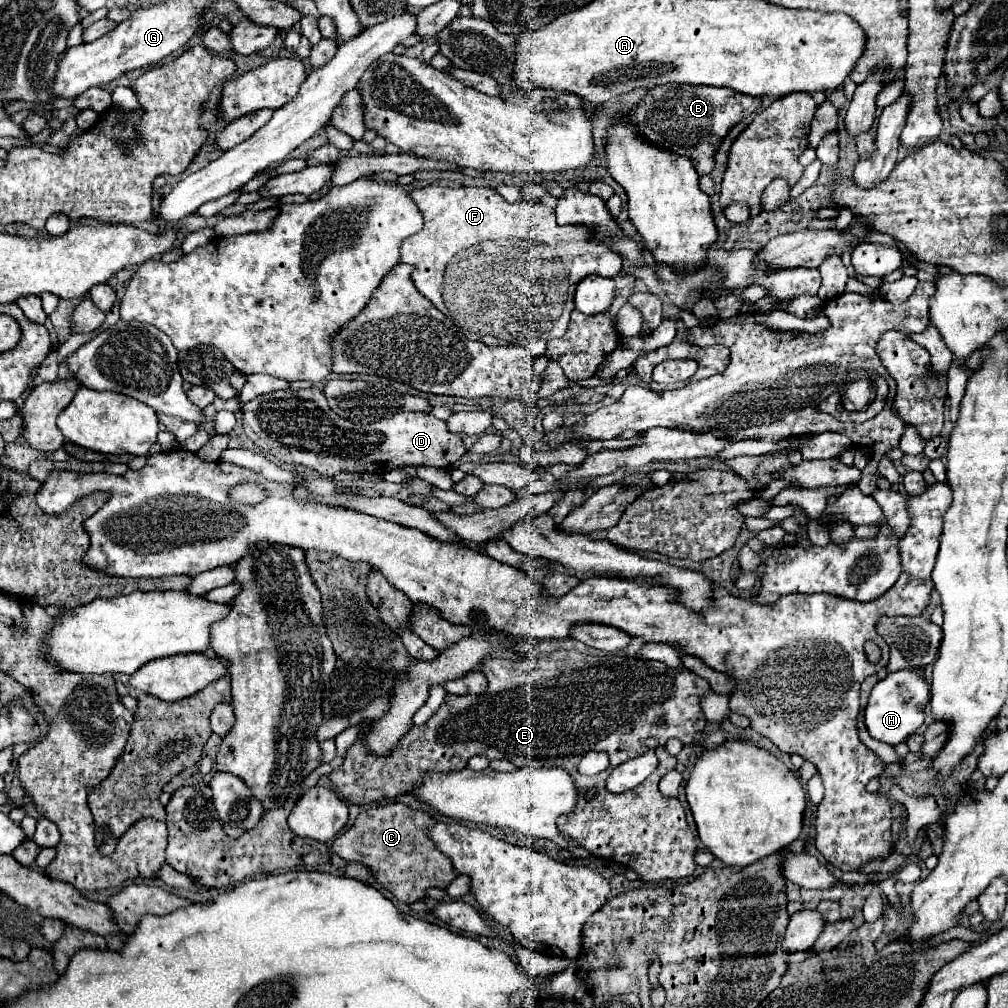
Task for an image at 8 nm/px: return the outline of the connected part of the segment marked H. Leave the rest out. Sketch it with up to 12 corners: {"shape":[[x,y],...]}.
{"shape":[[909,668],[875,684],[865,726],[897,746],[923,724],[929,686]]}

